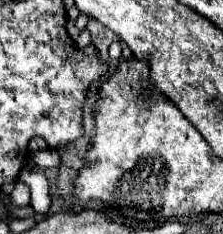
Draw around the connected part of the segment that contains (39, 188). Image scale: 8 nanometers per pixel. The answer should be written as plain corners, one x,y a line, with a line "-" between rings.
23,169
19,175
19,181
25,183
31,189
31,205
37,213
47,213
51,205
49,197
49,181
41,171
33,169

